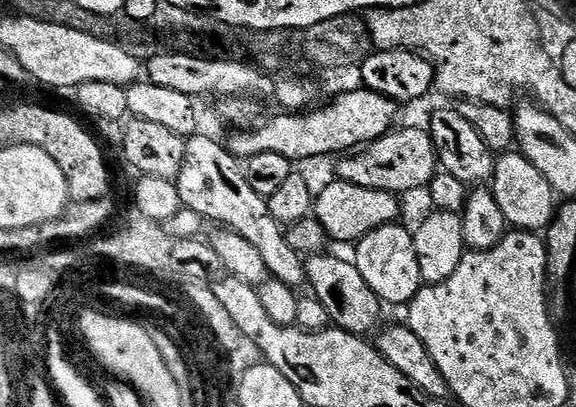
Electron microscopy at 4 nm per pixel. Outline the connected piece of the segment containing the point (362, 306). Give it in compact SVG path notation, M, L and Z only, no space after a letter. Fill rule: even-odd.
M325 252L311 255L306 265L307 285L312 286L311 293L320 299L322 308L326 308L333 327L347 330L349 334L368 336L381 325L382 303L370 284L362 280L362 272L358 272L355 261L348 259L347 262L344 258L335 258L331 252Z

